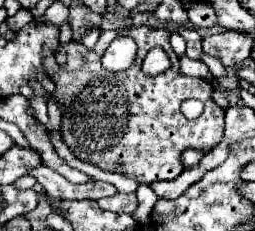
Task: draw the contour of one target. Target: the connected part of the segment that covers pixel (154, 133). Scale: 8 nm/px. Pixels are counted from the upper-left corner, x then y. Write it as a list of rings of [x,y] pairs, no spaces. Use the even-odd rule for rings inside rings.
[[[139,26],[139,28],[125,28],[125,30],[103,30],[99,36],[99,42],[93,50],[85,48],[81,42],[67,42],[59,44],[57,50],[45,50],[45,70],[49,70],[49,78],[55,84],[55,92],[49,96],[57,102],[61,108],[61,136],[69,150],[83,162],[91,162],[99,166],[101,170],[119,172],[129,178],[137,178],[143,184],[151,184],[155,180],[173,180],[183,172],[181,152],[187,148],[203,148],[211,150],[223,140],[223,124],[225,124],[225,112],[211,100],[211,84],[203,78],[191,78],[179,72],[179,56],[169,48],[169,30],[165,28],[151,28],[151,26]],[[117,36],[131,36],[137,42],[137,56],[133,64],[123,72],[107,72],[101,66],[101,56],[115,40]],[[151,48],[163,48],[165,54],[171,60],[171,68],[157,76],[147,76],[141,70],[141,64]],[[57,52],[65,52],[67,62],[65,66],[59,66],[55,60]],[[187,98],[205,98],[205,112],[197,120],[187,120],[181,114],[181,102]]]

